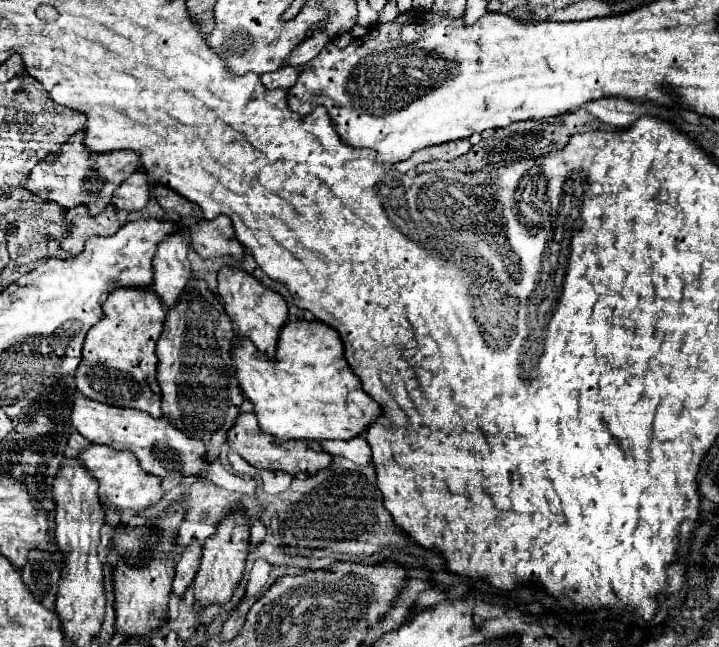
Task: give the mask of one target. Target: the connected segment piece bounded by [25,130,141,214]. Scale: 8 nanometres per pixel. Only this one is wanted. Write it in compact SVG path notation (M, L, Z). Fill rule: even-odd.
M85 130L73 134L73 138L69 138L69 142L65 142L57 154L49 154L45 160L41 160L33 168L29 180L25 182L25 188L35 190L35 196L43 200L53 200L63 208L75 208L79 204L85 204L91 214L99 214L111 204L113 194L121 186L121 182L127 180L141 166L141 158L133 150L89 154L83 140Z

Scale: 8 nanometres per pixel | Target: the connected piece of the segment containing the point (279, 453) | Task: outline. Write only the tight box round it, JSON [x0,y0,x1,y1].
[227,412,331,474]

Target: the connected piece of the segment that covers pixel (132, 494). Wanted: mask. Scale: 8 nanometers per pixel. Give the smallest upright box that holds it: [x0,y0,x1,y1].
[77,444,163,512]

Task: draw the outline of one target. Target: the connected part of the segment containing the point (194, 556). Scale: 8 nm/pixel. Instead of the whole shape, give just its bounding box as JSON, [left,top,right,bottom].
[173,538,201,596]

